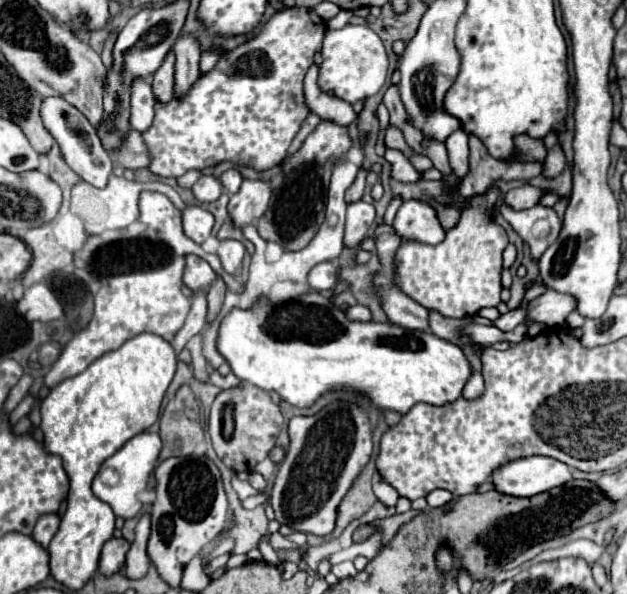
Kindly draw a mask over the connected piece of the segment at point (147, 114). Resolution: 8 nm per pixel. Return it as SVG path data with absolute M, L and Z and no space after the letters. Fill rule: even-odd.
M134 80L132 84L132 118L130 124L134 130L144 132L152 126L156 98L152 94L152 86L146 80Z

